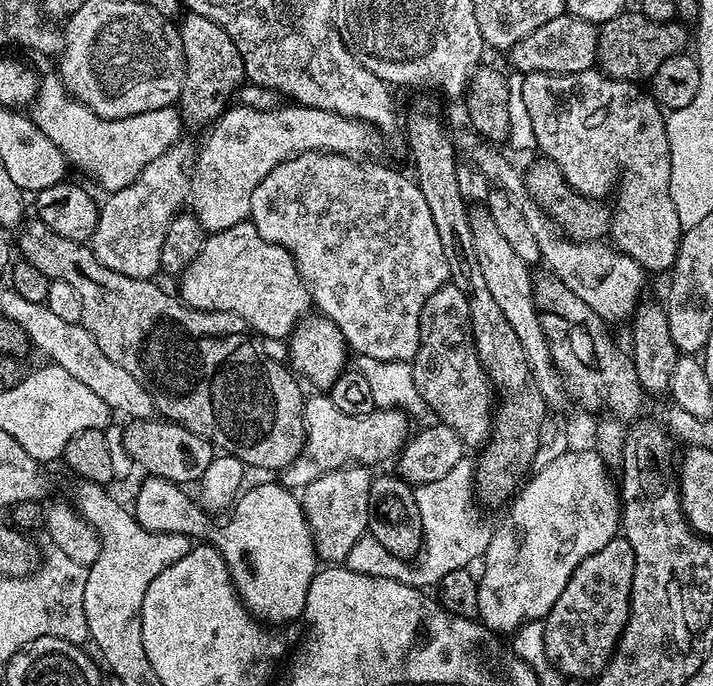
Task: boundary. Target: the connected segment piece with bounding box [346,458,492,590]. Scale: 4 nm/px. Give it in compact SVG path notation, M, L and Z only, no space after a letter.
M465 458L458 462L458 466L454 466L454 470L450 470L450 474L444 475L443 478L438 478L438 482L430 482L426 486L426 492L428 492L428 508L426 504L426 512L427 515L430 517L430 544L432 540L432 568L427 568L424 564L416 564L420 562L413 562L412 560L403 560L402 558L398 558L394 554L390 554L386 550L386 546L382 546L382 542L378 542L371 534L366 534L364 537L359 540L358 542L354 542L354 547L351 548L350 554L348 555L346 566L350 570L354 570L358 574L370 574L370 578L390 578L394 582L402 582L403 584L409 584L411 588L418 588L421 590L427 589L429 586L428 583L433 581L439 582L440 579L443 578L446 574L450 574L450 570L462 570L463 568L468 568L469 566L472 566L472 563L479 561L481 557L483 557L484 551L488 549L488 543L490 542L490 538L492 537L492 528L489 527L489 525L484 525L483 520L480 518L480 512L478 509L475 508L474 505L472 505L472 500L474 501L474 489L476 486L476 466L475 463L471 459Z

